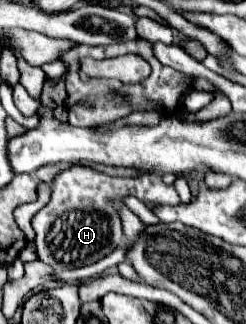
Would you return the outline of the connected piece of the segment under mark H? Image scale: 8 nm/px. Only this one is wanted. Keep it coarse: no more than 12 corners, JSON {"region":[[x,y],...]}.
{"region":[[71,166],[31,220],[37,258],[73,270],[123,242],[109,200],[179,204],[159,174]]}

